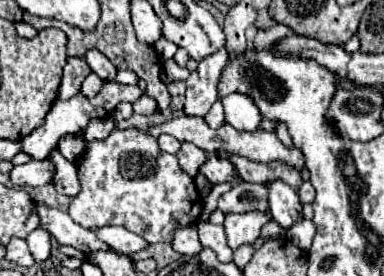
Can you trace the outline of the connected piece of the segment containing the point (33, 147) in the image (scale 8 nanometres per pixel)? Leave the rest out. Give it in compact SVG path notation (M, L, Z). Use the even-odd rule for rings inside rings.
M106 82L102 86L102 90L94 96L94 98L86 98L82 94L76 94L74 98L70 100L56 100L56 104L52 106L52 110L48 112L46 116L46 122L36 128L32 134L28 134L26 138L20 140L20 146L22 146L22 152L26 152L30 158L34 160L44 160L46 154L50 154L50 150L54 146L58 146L58 140L66 134L74 134L74 136L82 136L86 124L92 120L92 118L104 118L108 116L120 102L134 102L142 96L142 90L138 86L122 86L122 84L114 84L114 82Z

